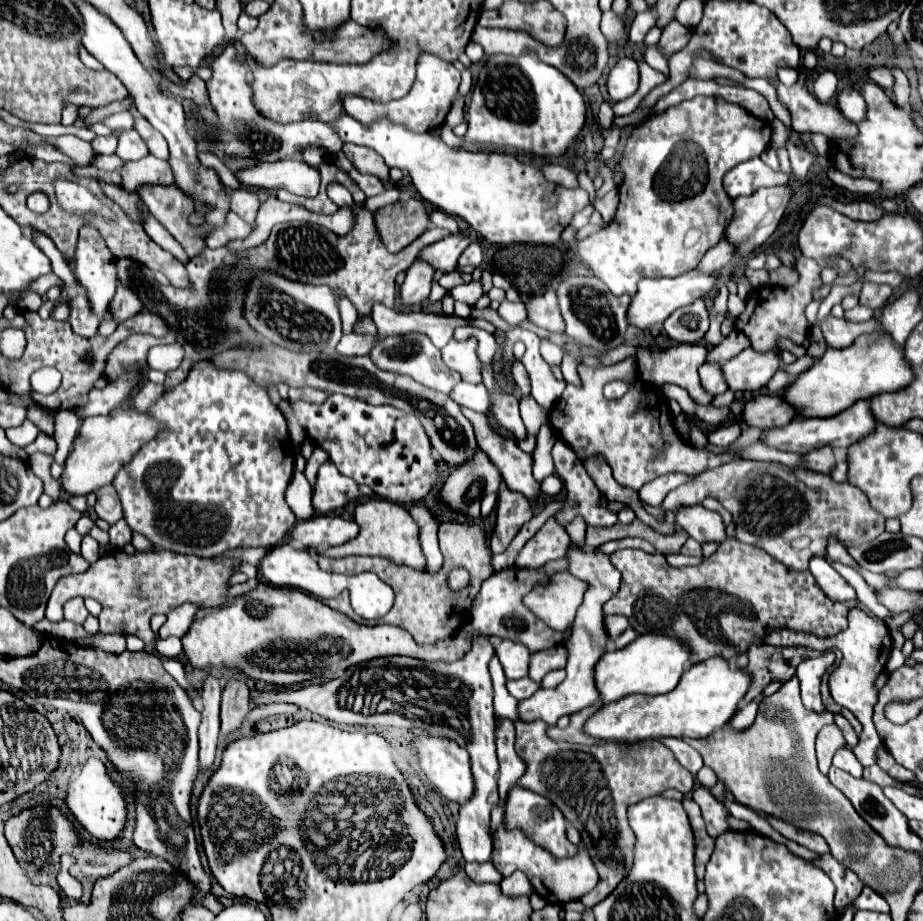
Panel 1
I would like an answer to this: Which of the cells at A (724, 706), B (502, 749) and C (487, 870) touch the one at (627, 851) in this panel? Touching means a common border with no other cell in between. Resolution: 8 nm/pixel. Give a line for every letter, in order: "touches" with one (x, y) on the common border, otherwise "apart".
A: touches (630, 744)
B: touches (518, 754)
C: apart

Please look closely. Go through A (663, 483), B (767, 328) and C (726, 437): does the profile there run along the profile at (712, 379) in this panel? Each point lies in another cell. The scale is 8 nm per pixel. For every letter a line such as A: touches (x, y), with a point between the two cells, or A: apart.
A: apart
B: apart
C: apart

